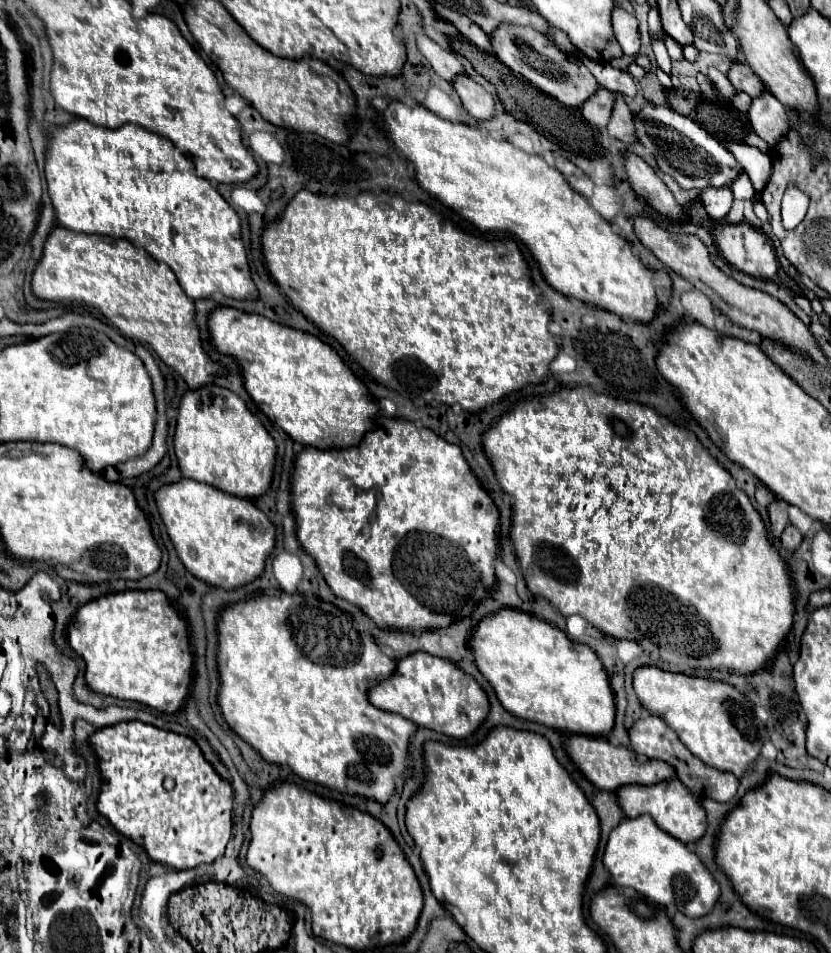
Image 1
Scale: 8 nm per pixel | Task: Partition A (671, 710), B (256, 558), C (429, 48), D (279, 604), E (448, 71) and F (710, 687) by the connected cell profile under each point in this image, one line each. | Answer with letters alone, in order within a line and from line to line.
A F
B
C E
D

